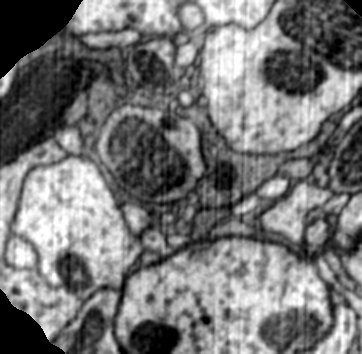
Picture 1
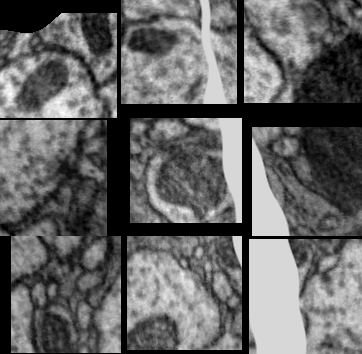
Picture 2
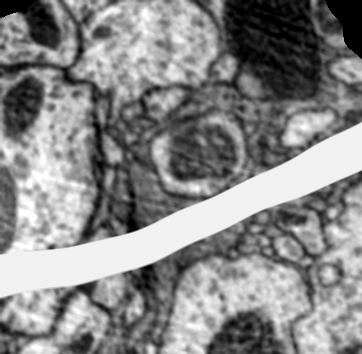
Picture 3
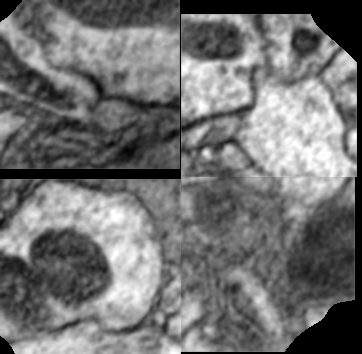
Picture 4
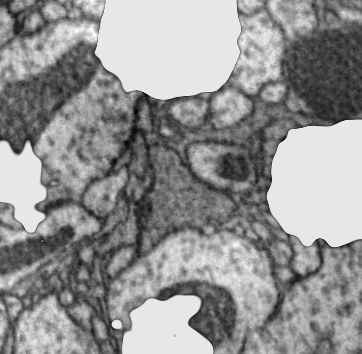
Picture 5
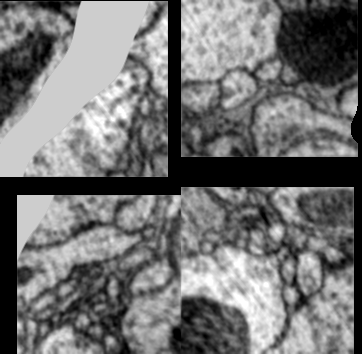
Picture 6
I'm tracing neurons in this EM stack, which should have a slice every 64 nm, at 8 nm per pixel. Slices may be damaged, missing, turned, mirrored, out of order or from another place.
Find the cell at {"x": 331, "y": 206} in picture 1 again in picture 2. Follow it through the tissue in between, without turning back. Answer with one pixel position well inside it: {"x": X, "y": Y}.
{"x": 40, "y": 299}

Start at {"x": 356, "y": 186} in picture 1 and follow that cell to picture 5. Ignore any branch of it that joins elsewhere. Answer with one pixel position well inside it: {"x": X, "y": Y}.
{"x": 82, "y": 313}

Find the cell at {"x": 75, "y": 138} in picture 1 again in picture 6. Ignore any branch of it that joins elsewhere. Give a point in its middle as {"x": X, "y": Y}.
{"x": 272, "y": 70}

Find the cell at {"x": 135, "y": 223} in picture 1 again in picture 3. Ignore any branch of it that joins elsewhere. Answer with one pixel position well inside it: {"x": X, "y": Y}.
{"x": 158, "y": 104}

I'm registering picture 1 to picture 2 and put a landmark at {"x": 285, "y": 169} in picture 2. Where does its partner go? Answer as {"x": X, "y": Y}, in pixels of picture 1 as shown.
{"x": 87, "y": 135}

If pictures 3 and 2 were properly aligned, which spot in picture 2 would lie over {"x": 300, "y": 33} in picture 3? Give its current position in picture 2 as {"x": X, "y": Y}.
{"x": 360, "y": 139}

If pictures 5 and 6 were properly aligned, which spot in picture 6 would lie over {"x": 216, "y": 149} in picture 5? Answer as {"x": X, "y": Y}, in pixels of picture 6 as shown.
{"x": 219, "y": 132}

